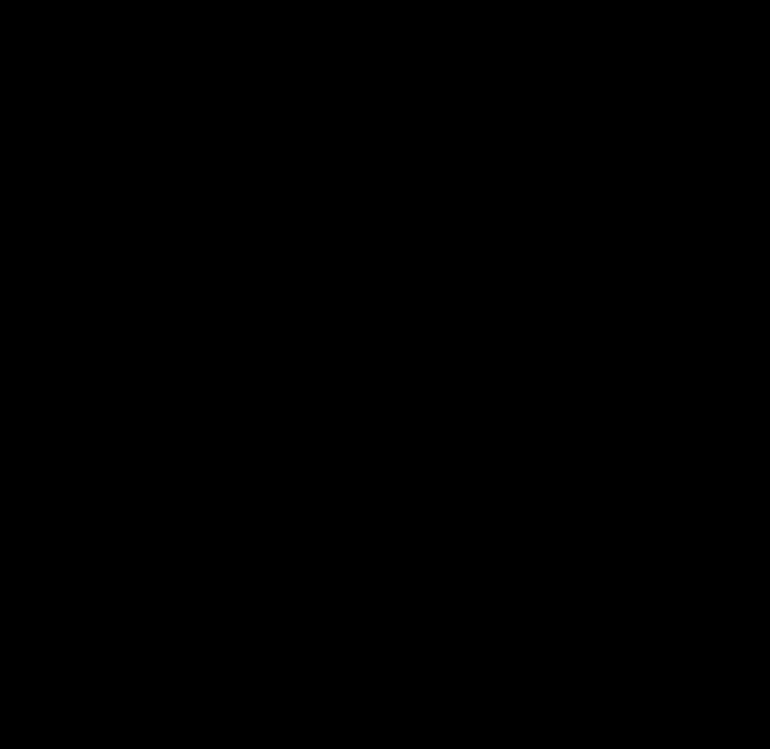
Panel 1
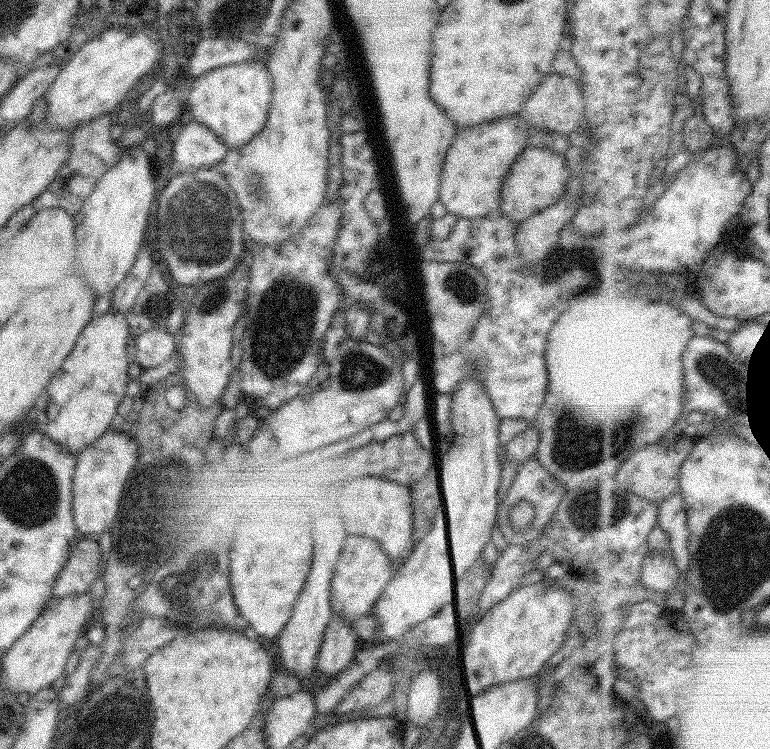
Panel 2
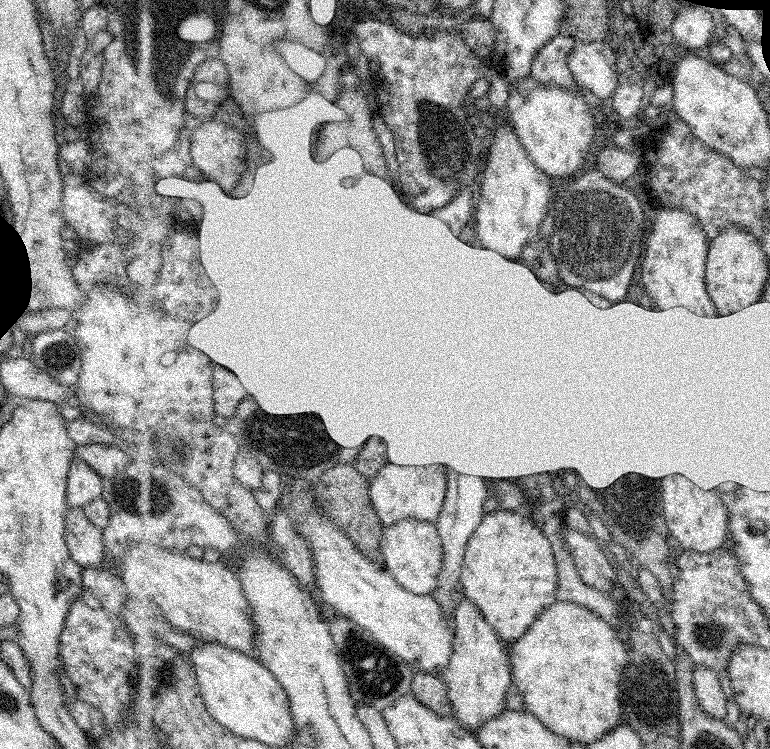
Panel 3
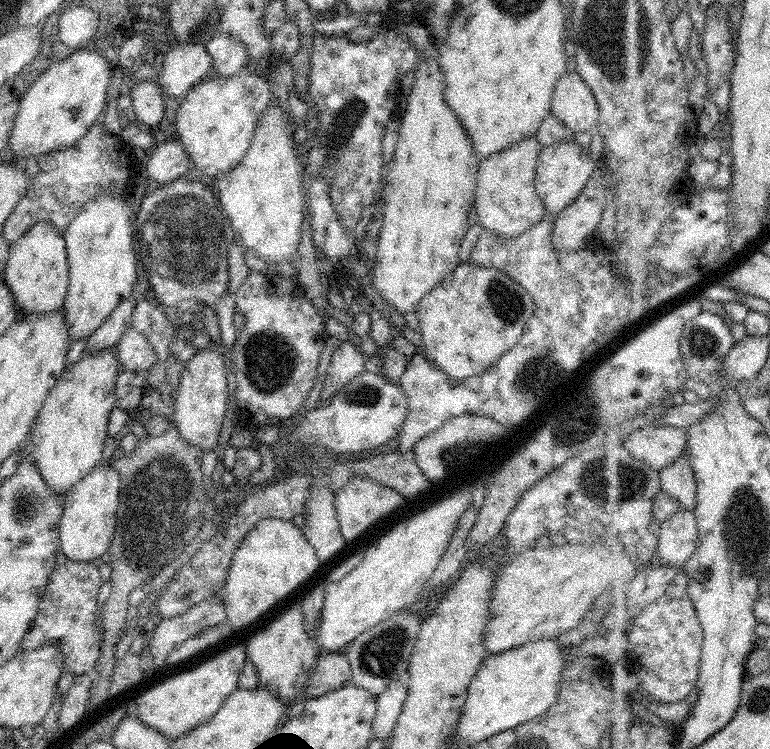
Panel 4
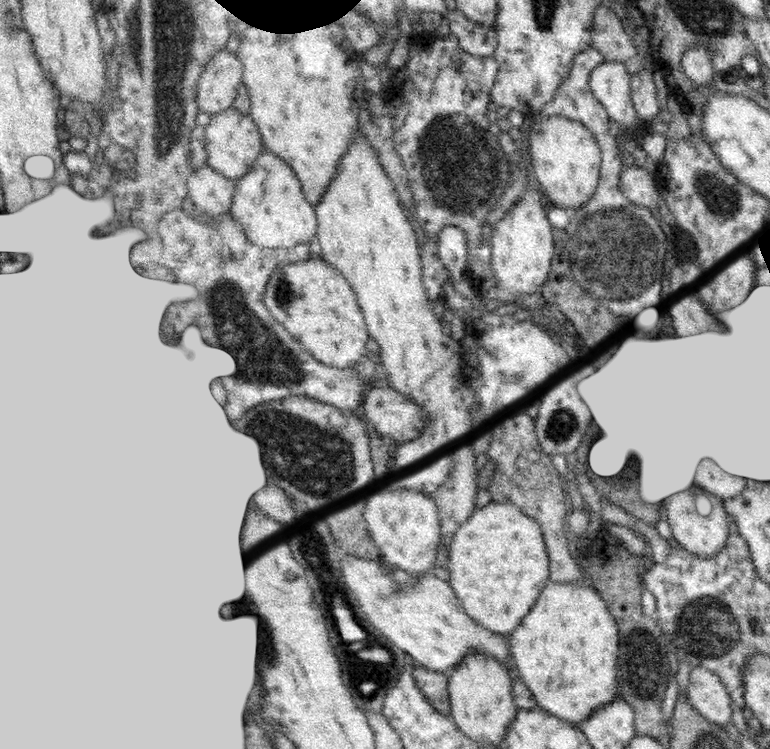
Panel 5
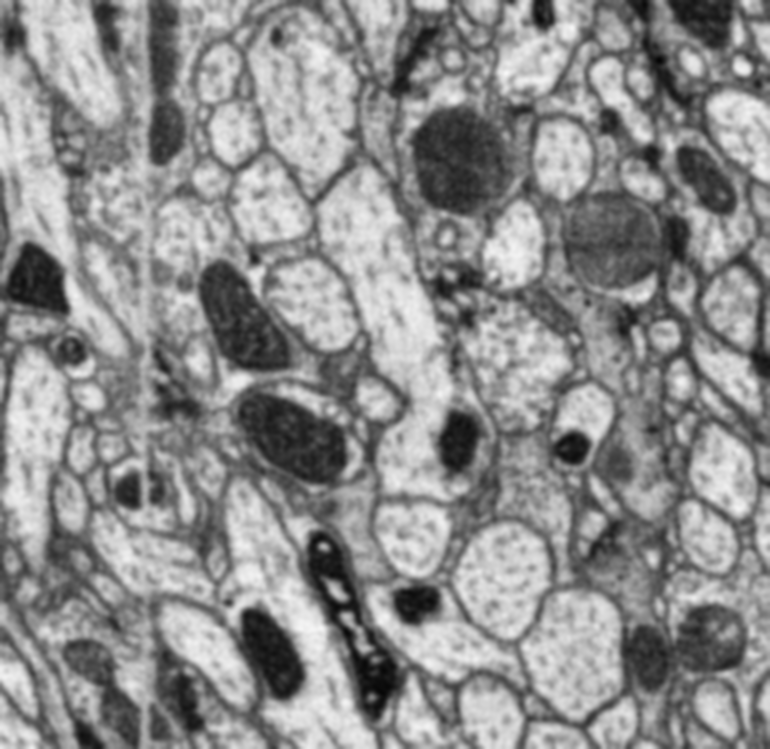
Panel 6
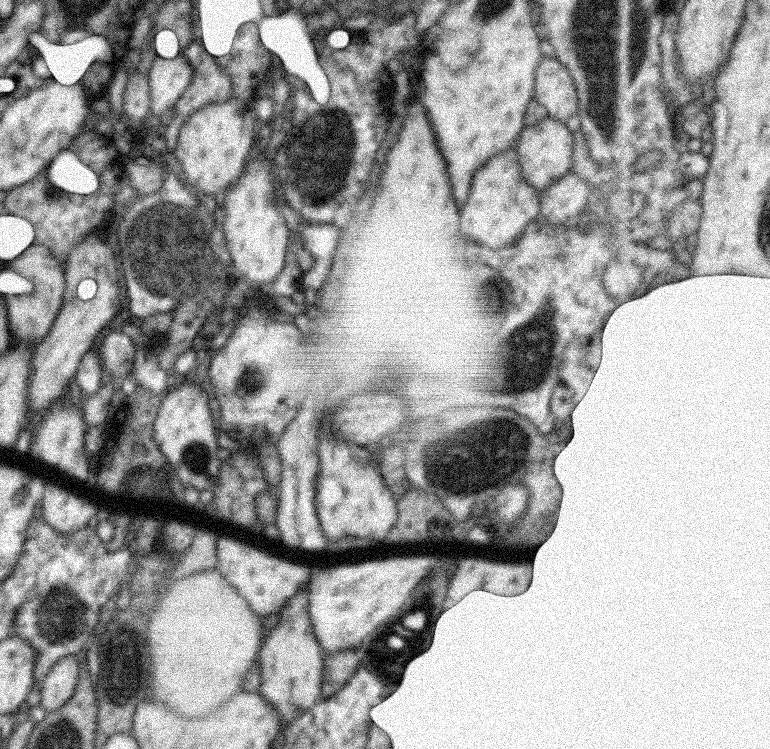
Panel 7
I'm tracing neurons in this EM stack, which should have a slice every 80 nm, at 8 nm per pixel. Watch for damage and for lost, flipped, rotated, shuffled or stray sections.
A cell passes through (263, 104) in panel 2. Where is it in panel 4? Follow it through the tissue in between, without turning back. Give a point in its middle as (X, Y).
(215, 118)

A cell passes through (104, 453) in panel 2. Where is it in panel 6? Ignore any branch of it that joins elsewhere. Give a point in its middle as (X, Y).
(712, 542)

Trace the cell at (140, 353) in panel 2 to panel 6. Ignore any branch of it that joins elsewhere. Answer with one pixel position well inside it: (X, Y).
(666, 335)

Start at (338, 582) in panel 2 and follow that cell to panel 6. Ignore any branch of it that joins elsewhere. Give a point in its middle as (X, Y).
(416, 535)

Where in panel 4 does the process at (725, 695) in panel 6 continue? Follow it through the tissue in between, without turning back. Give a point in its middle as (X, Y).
(76, 698)

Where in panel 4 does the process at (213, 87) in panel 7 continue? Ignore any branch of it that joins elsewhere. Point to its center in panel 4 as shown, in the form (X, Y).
(227, 56)

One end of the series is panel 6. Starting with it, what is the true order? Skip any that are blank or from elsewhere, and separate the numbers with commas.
6, 5, 7, 3, 4, 2

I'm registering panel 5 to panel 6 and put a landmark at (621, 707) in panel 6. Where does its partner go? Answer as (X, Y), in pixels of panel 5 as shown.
(616, 700)

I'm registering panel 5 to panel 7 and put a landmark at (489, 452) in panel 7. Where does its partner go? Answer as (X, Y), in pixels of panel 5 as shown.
(287, 447)

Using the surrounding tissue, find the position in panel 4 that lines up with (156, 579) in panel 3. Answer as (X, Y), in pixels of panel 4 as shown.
(604, 566)

